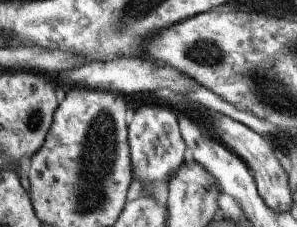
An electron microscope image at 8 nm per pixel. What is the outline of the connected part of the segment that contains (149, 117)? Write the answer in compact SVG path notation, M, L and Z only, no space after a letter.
M142 105L132 115L130 123L130 149L133 153L134 175L144 183L144 187L152 187L162 181L170 182L172 175L186 161L188 146L179 124L179 116L169 106Z

